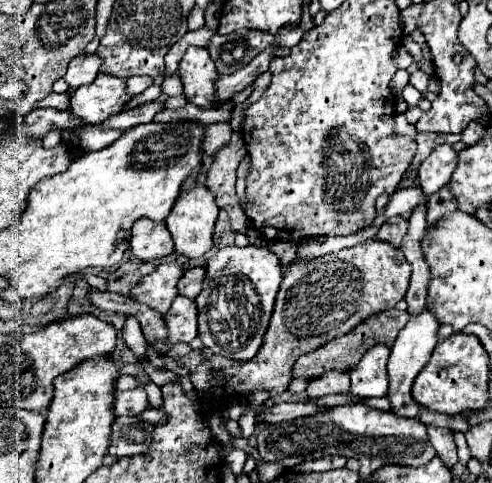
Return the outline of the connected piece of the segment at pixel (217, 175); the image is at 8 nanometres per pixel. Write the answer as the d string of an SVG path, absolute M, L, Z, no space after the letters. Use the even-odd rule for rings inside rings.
M235 132L231 142L223 150L219 150L217 156L213 158L205 186L213 192L217 206L229 212L233 230L247 234L251 244L265 244L265 238L261 236L261 232L257 232L257 228L253 228L253 230L249 228L249 220L247 220L245 212L241 210L239 198L235 194L235 172L245 154L247 154L245 142L243 142L241 134Z

